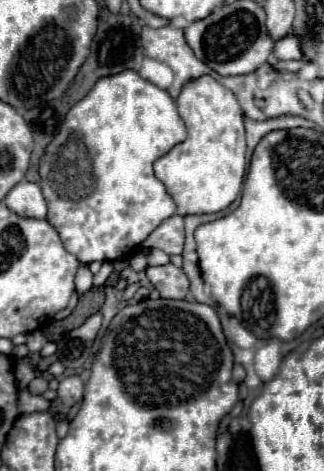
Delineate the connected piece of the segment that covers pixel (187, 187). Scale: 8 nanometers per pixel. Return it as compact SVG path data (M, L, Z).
M212 76L188 80L176 98L178 114L186 122L188 138L154 162L156 176L178 204L178 214L206 214L228 208L242 190L246 172L244 112L236 96Z

